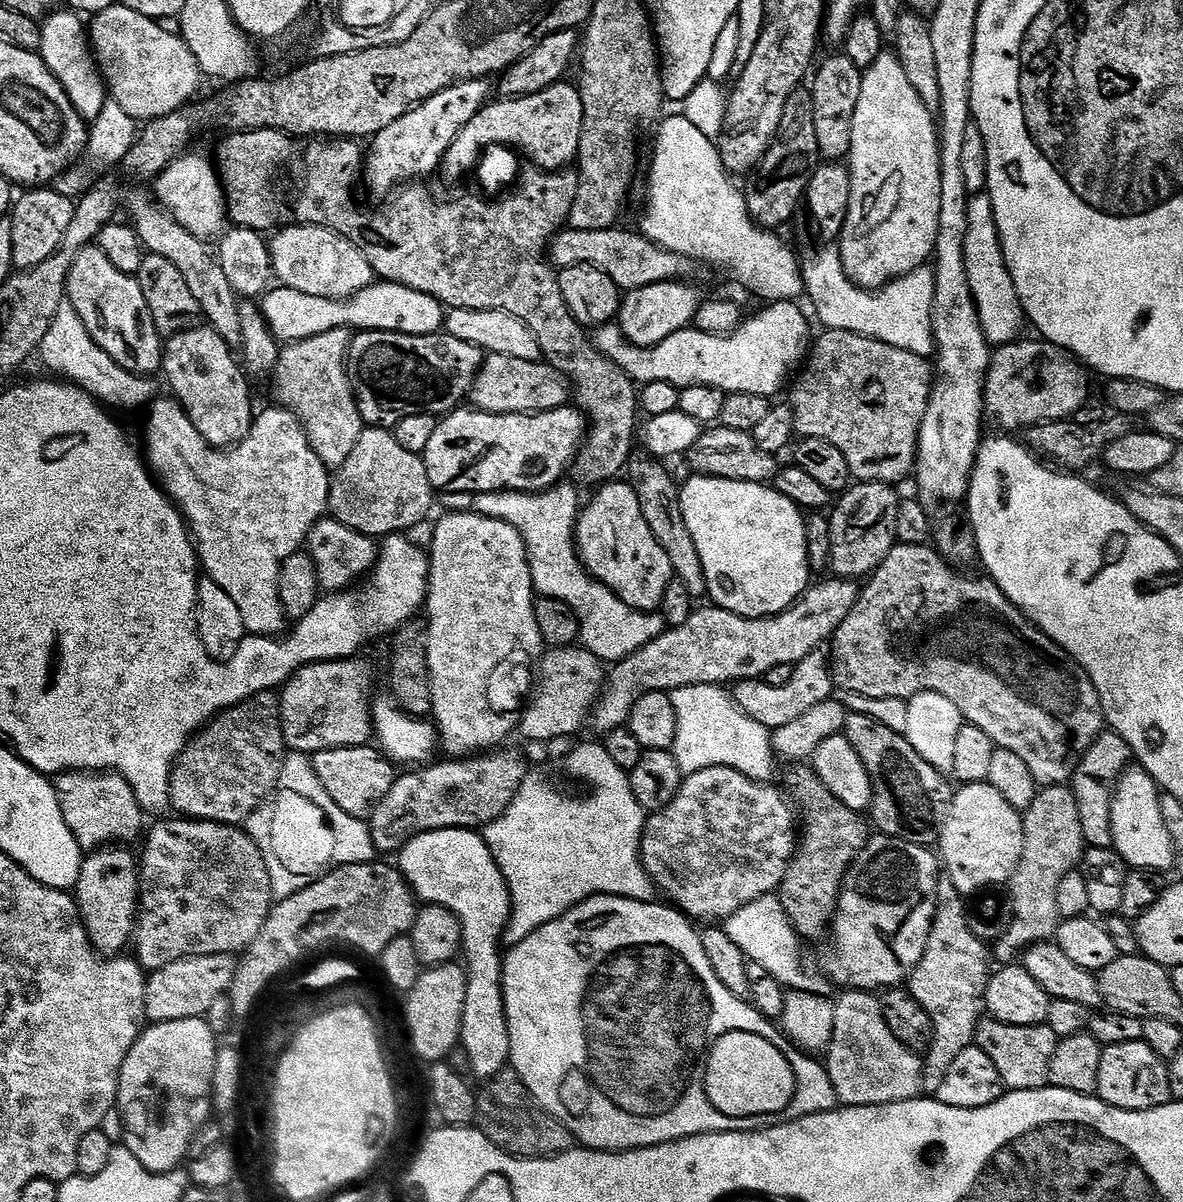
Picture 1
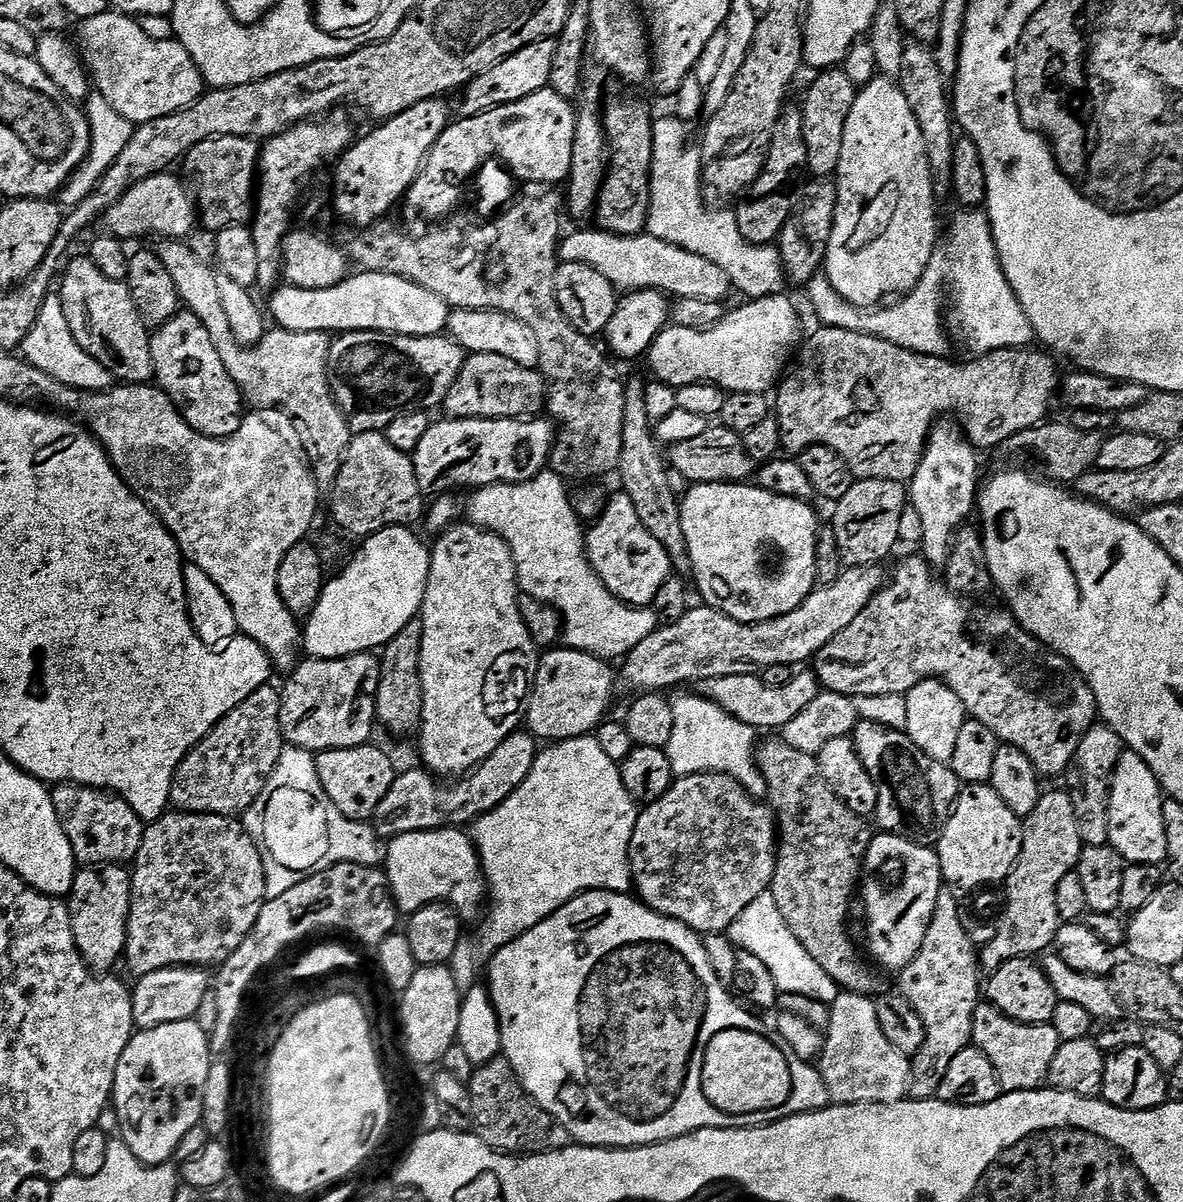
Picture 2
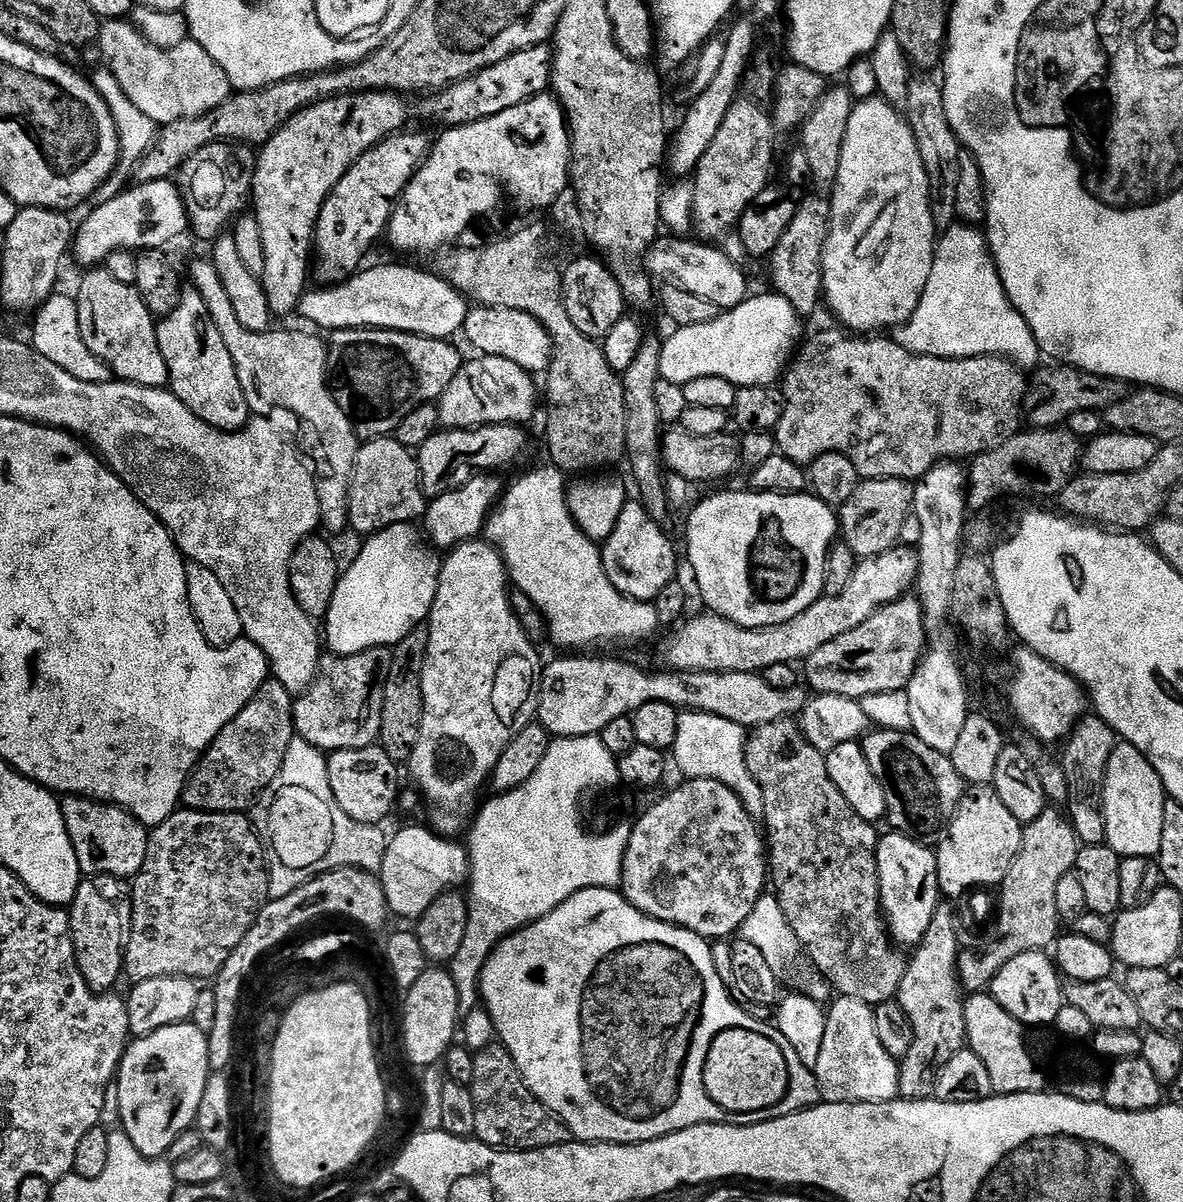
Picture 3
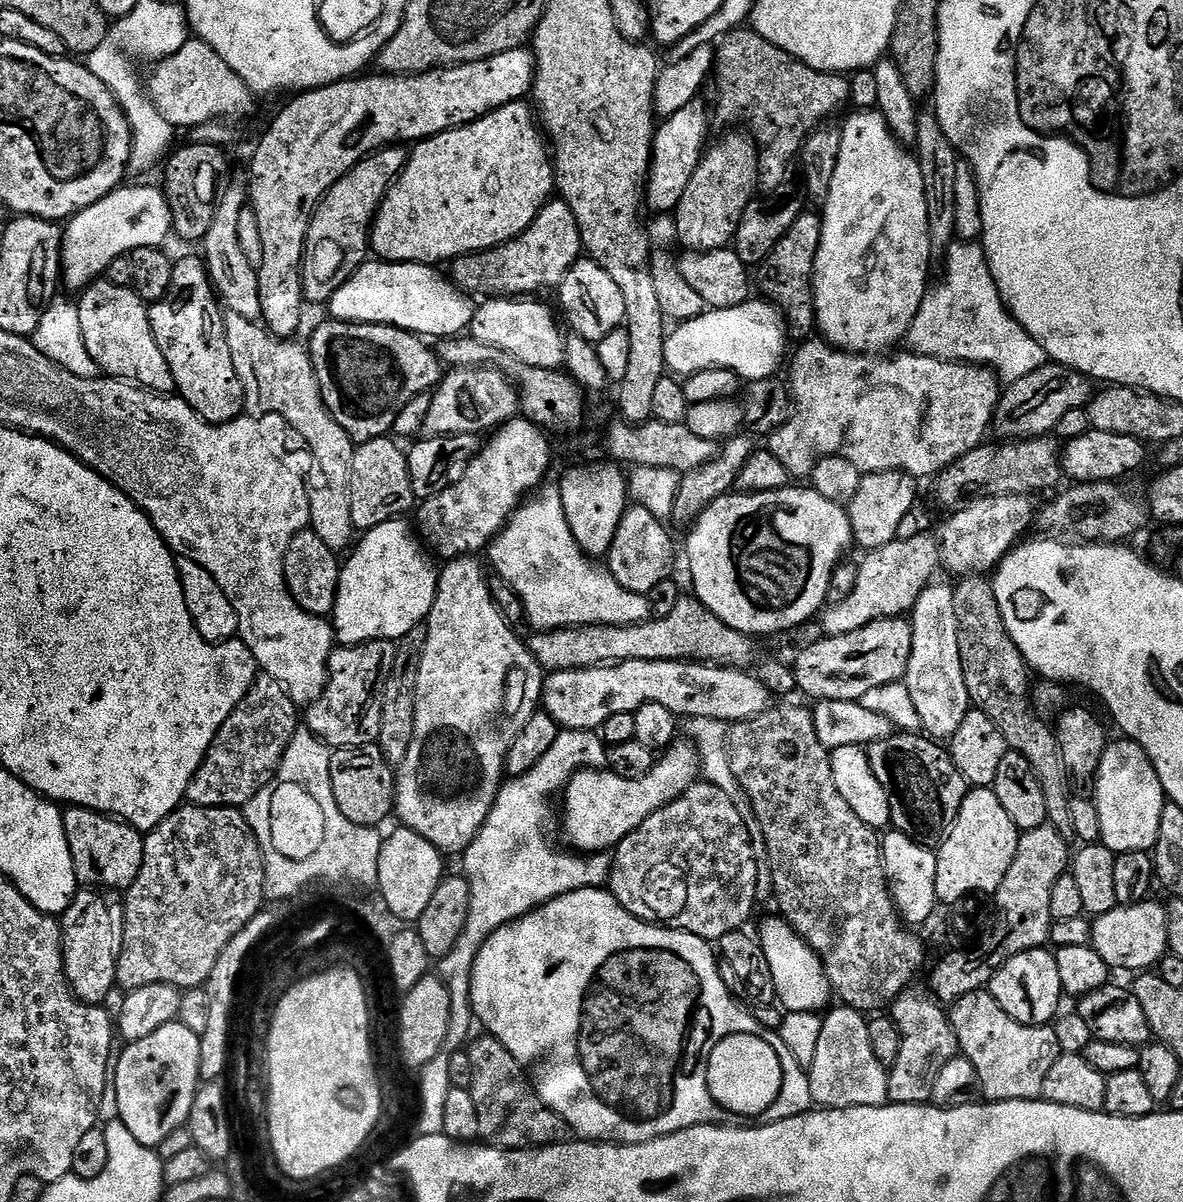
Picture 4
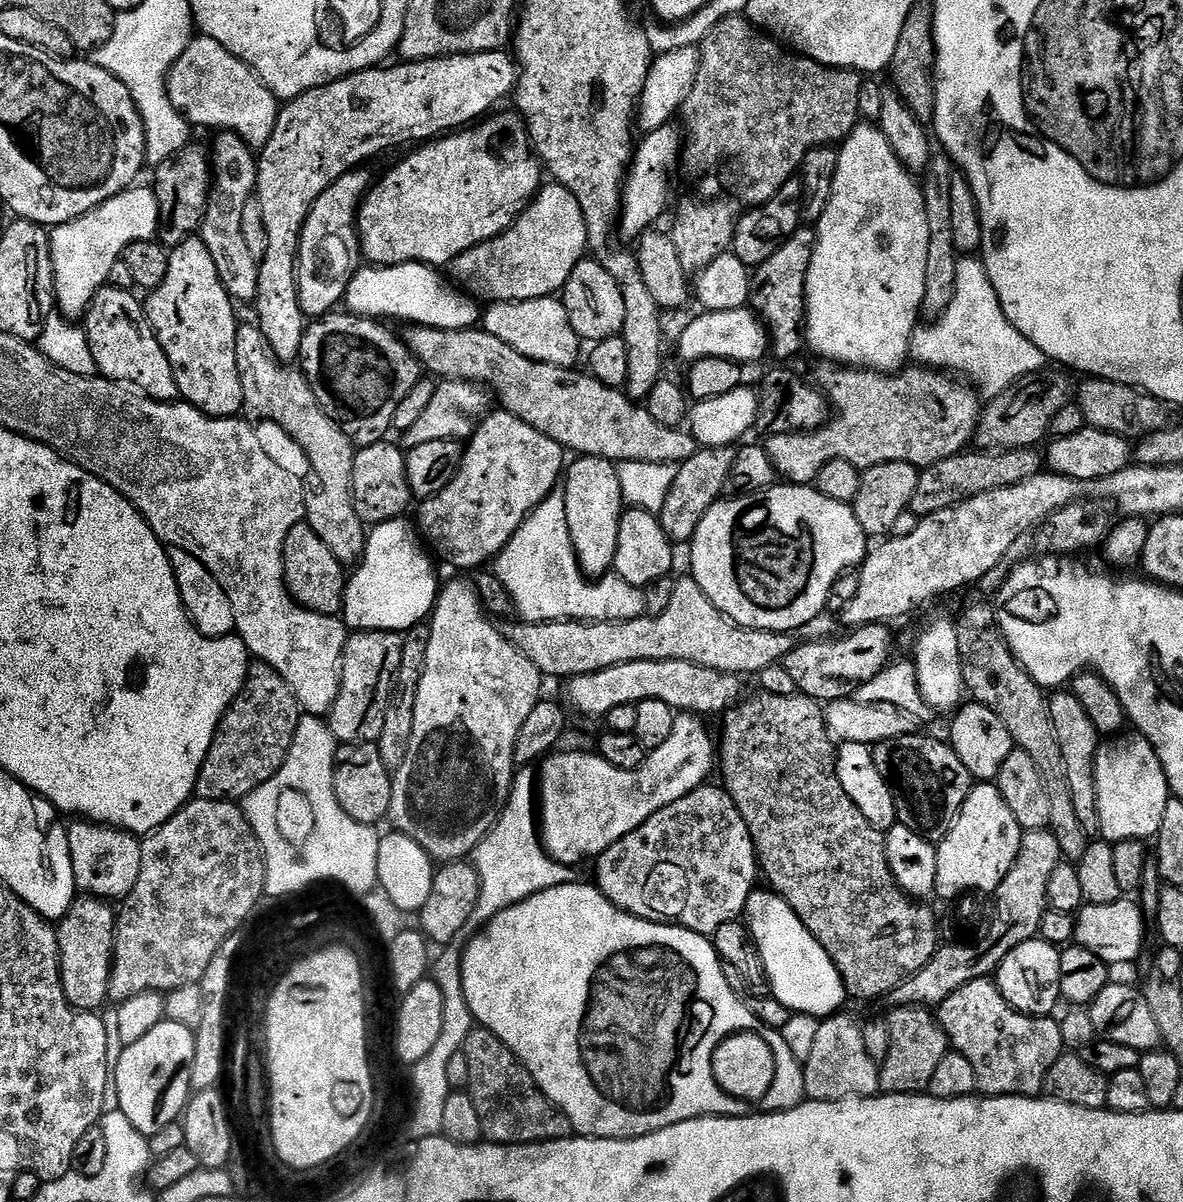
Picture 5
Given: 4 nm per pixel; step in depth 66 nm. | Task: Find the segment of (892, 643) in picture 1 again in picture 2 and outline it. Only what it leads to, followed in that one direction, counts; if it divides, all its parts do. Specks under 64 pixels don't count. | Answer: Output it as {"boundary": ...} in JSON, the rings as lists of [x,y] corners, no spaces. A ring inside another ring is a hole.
{"boundary":[[[915,555],[906,557],[890,572],[890,579],[866,610],[816,653],[814,671],[821,689],[853,698],[874,694],[907,696],[910,689],[924,680],[941,680],[962,698],[964,711],[971,719],[990,726],[1001,742],[1022,750],[1041,777],[1063,777],[1074,758],[1074,750],[1078,750],[1078,742],[1098,720],[1090,686],[1070,661],[1031,636],[1007,607],[983,608],[980,605],[983,603],[961,598],[938,578],[923,555]]]}

